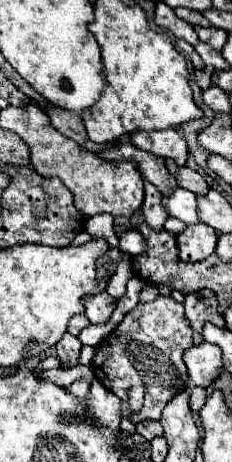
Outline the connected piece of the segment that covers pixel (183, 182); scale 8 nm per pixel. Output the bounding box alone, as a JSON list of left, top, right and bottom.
[172,167,210,197]

